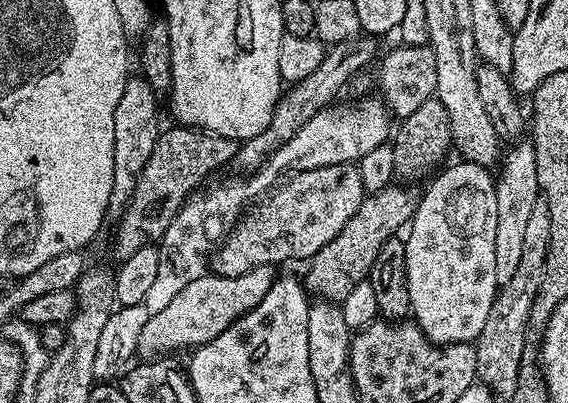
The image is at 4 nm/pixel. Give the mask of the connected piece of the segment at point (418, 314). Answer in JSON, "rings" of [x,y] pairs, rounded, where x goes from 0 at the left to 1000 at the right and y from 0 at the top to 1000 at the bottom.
{"rings":[[[805,404],[794,417],[780,414],[748,459],[748,464],[752,462],[750,479],[745,481],[743,496],[739,486],[734,499],[729,536],[724,541],[718,573],[711,586],[715,598],[715,667],[718,670],[718,739],[722,742],[725,792],[762,854],[826,854],[840,846],[845,819],[852,819],[852,799],[859,792],[859,769],[866,769],[870,742],[880,712],[880,700],[873,690],[873,541],[877,533],[873,531],[873,471],[870,469],[871,439],[866,434],[864,419],[849,417],[842,407]]]}

